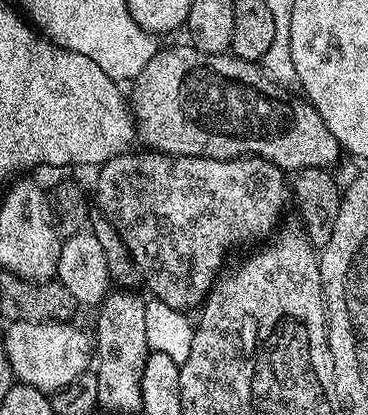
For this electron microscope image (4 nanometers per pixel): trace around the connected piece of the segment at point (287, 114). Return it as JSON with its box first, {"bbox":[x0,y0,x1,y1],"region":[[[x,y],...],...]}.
{"bbox":[131,42,343,174],"region":[[[182,42],[178,48],[158,50],[132,81],[131,88],[131,111],[140,139],[166,156],[206,156],[216,160],[260,156],[289,174],[301,168],[332,169],[343,156],[341,143],[309,101],[300,95],[292,96],[286,85],[276,84],[260,63],[251,60],[240,60],[223,52],[207,54]]]}

